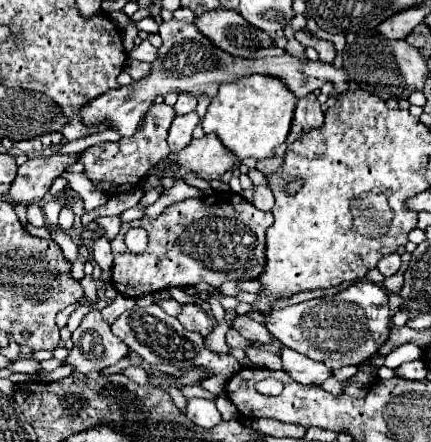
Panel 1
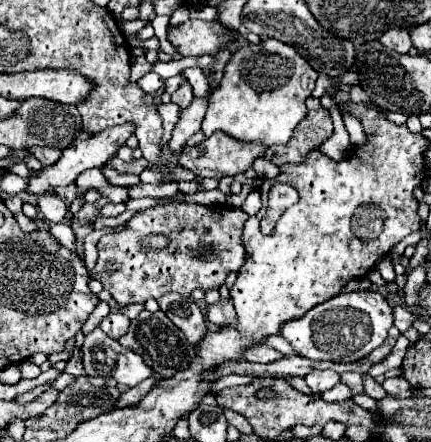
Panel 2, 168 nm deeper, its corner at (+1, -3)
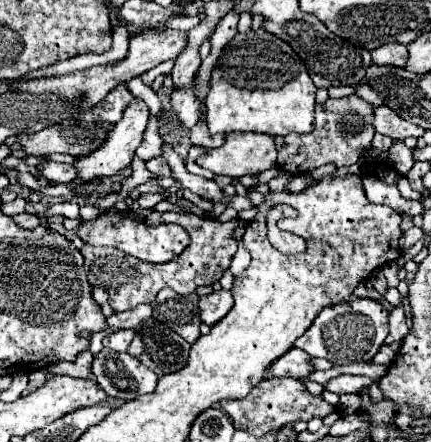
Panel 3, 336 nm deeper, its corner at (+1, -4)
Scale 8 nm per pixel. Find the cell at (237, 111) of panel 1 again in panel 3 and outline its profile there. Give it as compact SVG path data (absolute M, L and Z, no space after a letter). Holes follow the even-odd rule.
M259 30L237 34L223 50L205 98L209 134L261 132L269 136L287 136L291 132L313 130L315 84L295 50L277 36Z

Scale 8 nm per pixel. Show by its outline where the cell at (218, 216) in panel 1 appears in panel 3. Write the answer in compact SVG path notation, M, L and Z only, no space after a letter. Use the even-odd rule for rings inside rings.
M153 210L147 218L147 226L157 226L157 224L169 224L175 222L183 226L189 234L189 246L179 254L179 258L173 258L171 262L165 264L147 264L131 258L129 254L123 254L121 250L115 248L99 248L99 246L83 246L81 254L85 258L87 266L87 278L91 286L101 286L109 292L109 304L115 312L125 312L133 310L135 306L147 302L151 304L161 288L171 288L179 292L181 296L187 296L195 292L199 286L211 286L215 284L223 272L229 268L231 258L235 256L239 244L233 236L235 228L241 224L241 218L233 218L229 222L219 222L217 218L207 218L207 216L195 216L195 214L177 214L177 212L157 212Z

